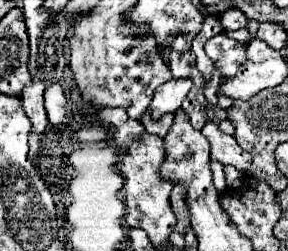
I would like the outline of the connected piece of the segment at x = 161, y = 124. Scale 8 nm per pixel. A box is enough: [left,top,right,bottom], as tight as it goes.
[139,111,173,137]

